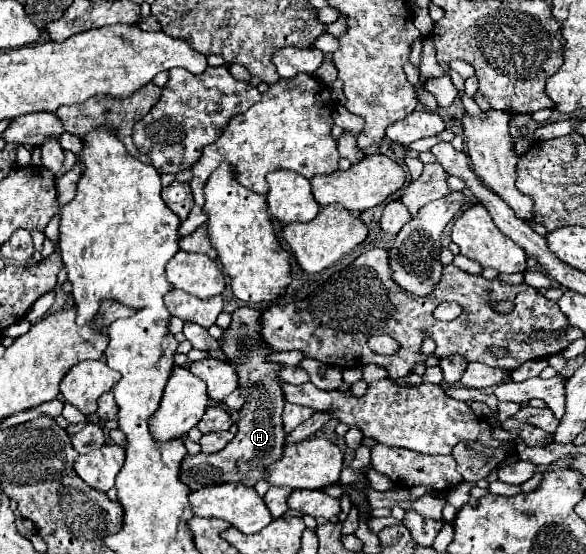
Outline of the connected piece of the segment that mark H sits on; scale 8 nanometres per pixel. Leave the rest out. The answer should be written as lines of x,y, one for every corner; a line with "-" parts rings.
240,307
232,313
232,323
228,329
224,329
220,337
222,351
228,357
228,363
238,373
238,389
246,399
246,403
240,409
238,433
222,451
216,451
212,455
206,453
188,455
182,461
182,481
194,491
220,483
242,483
246,487
254,487
258,481
268,481
268,467
278,459
282,459
286,443
286,433
282,431
282,409
286,399
282,393
280,371
284,369
284,365
268,361
272,349
262,339
260,331
262,331
262,309

